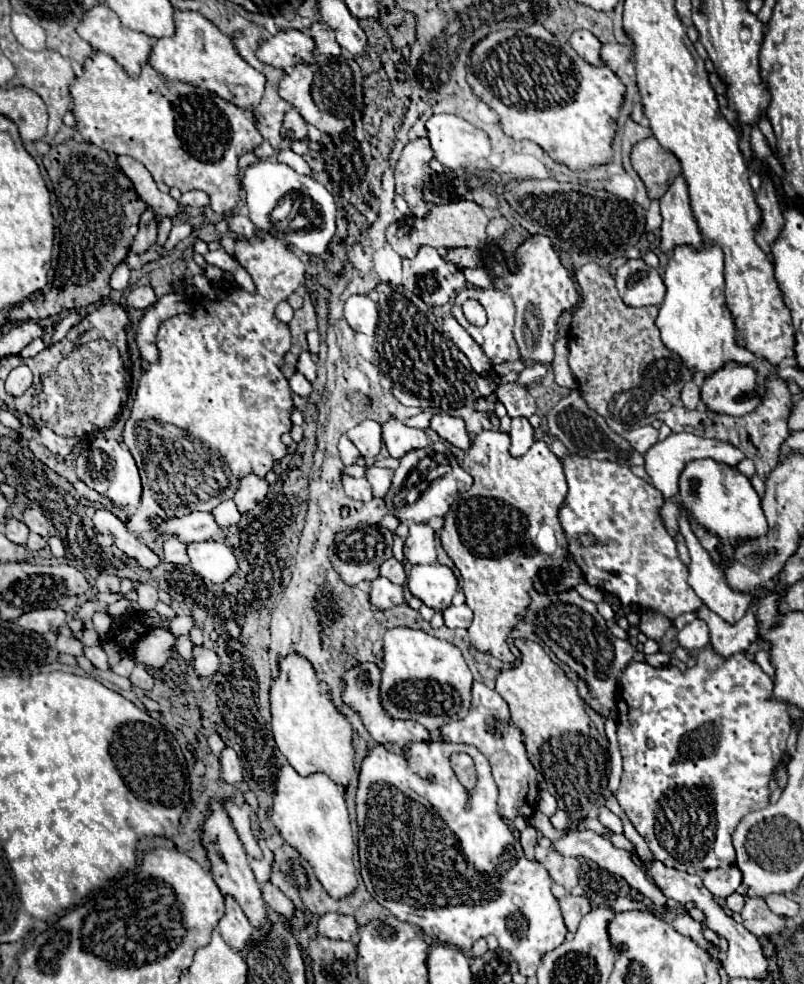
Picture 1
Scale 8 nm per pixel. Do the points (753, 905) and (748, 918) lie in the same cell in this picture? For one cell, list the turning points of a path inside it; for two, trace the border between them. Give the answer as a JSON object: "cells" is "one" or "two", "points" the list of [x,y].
{"cells":"one","points":[[749,911]]}

